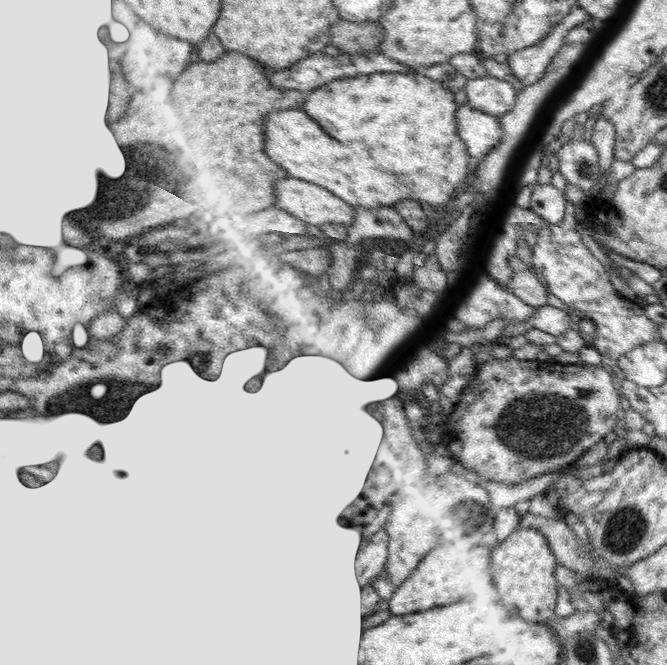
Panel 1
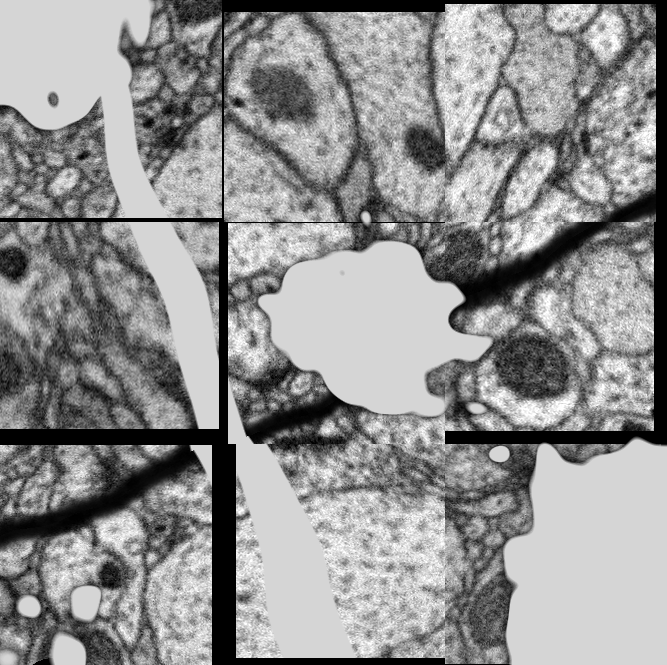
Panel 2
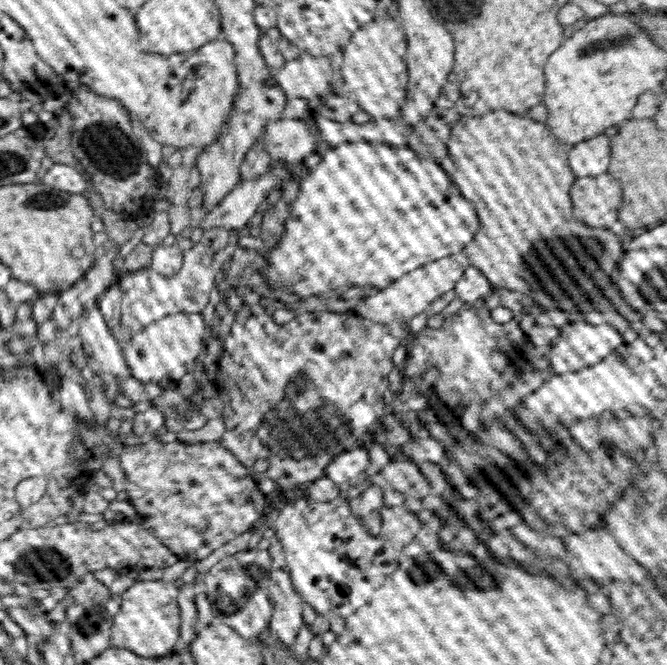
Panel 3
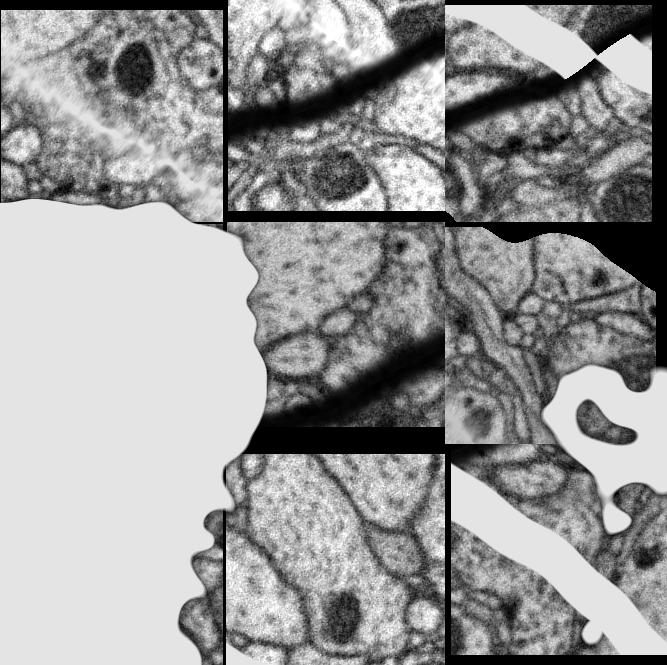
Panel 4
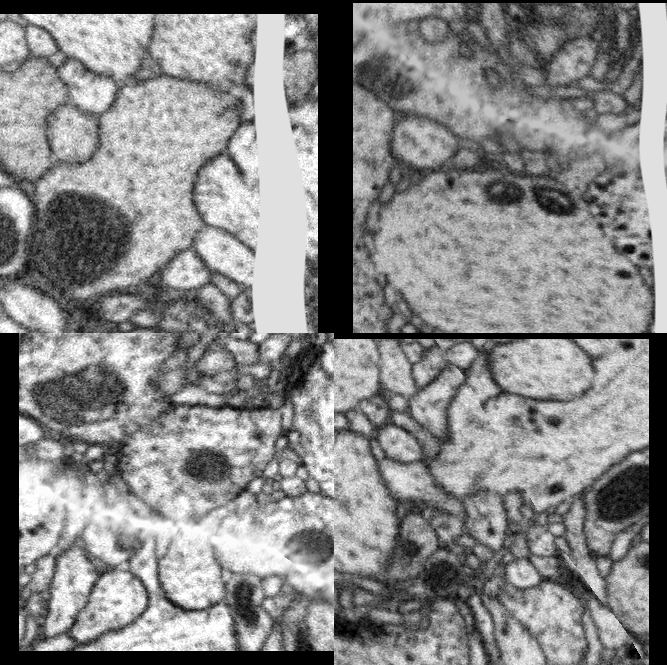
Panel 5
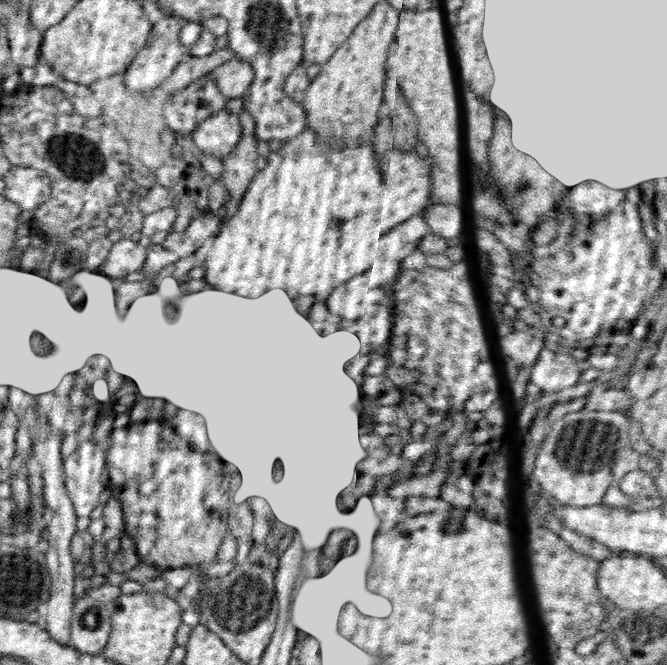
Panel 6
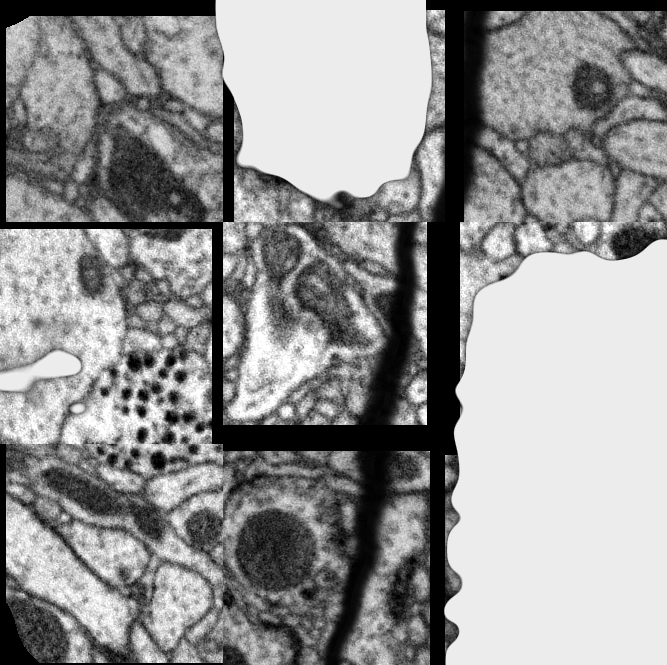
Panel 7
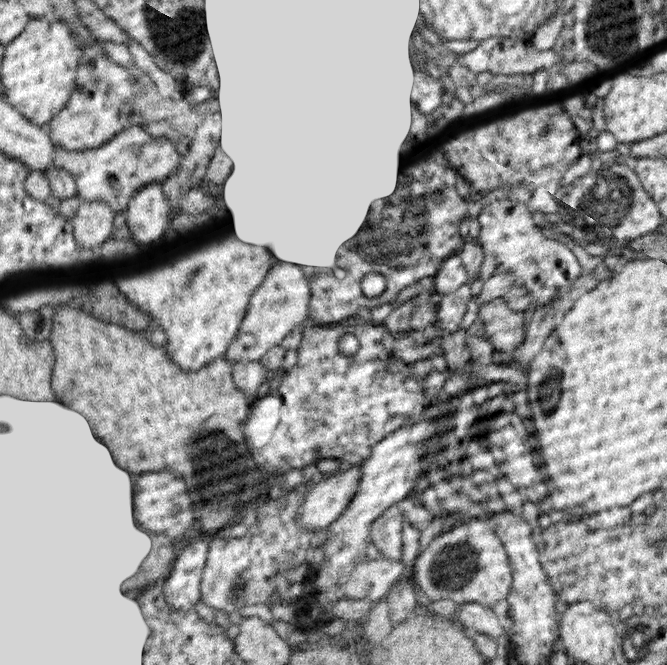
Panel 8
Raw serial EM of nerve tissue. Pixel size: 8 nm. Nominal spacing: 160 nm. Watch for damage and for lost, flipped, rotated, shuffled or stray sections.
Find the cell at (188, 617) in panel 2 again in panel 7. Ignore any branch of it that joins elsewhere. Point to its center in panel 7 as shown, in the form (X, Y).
(25, 316)

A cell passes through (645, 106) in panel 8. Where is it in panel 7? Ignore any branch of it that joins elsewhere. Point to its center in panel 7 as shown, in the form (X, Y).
(177, 599)

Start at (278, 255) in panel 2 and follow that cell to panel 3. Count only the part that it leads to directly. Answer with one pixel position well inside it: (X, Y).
(357, 224)

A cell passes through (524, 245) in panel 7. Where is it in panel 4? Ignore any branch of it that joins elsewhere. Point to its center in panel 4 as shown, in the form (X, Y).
(21, 145)

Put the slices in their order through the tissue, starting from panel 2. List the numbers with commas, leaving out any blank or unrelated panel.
2, 4, 6, 8, 3, 5, 1, 7

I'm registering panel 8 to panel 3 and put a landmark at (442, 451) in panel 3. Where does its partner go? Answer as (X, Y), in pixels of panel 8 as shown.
(429, 382)

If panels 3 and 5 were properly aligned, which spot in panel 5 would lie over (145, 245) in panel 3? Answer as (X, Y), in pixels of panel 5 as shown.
(559, 564)

